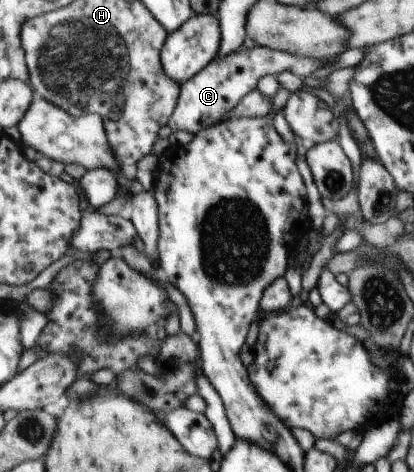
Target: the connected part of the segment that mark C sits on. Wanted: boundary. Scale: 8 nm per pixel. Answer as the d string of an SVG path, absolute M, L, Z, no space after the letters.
M259 44L252 48L234 51L230 56L218 56L193 80L183 83L182 93L168 127L175 132L188 131L192 134L206 130L223 120L239 105L249 93L258 89L258 83L265 76L278 76L284 71L295 72L297 77L310 76L315 69L332 60L316 60L293 55L289 52L274 50Z

